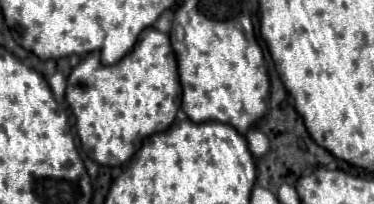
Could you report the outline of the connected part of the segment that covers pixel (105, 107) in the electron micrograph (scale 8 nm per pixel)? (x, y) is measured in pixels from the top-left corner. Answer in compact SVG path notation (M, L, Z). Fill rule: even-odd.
M148 27L140 33L134 49L124 55L114 65L102 65L98 59L98 53L92 51L70 71L68 75L68 87L66 87L66 101L74 113L76 119L76 131L82 143L84 153L94 159L100 165L118 167L128 163L138 147L142 147L142 141L150 137L152 133L166 131L176 119L176 113L182 103L182 89L178 83L178 65L176 55L170 47L170 39L166 33Z

